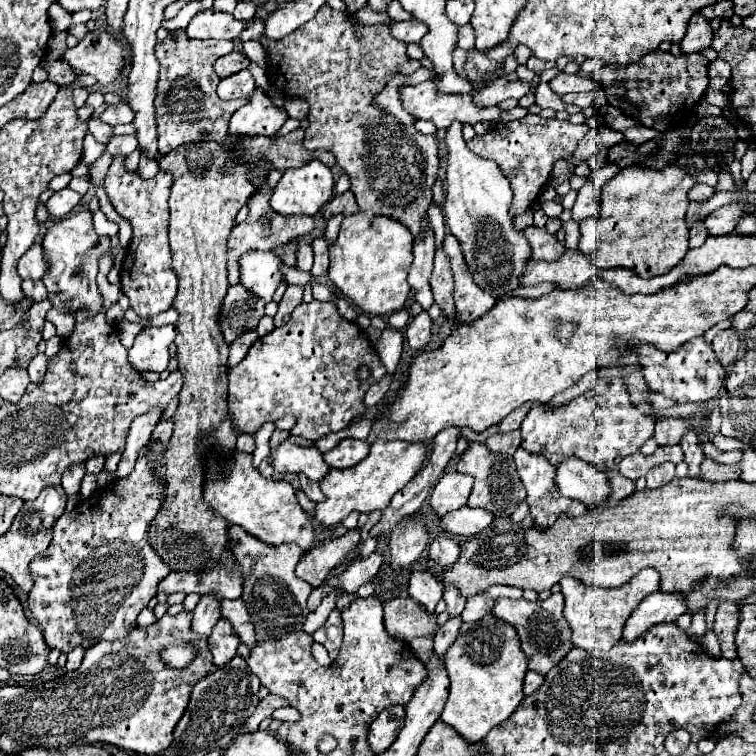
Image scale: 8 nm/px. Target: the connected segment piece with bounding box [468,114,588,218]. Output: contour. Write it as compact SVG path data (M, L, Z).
M528 114L520 120L498 124L492 132L486 132L484 136L474 136L472 140L468 140L468 148L482 158L494 160L502 170L502 174L510 180L514 190L510 212L516 218L534 204L540 190L548 184L554 162L560 158L570 158L586 132L588 124L584 122L572 124L570 120L556 120L556 118L542 118L538 114Z

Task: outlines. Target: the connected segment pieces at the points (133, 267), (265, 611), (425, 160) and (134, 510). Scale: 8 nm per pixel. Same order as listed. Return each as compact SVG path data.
M114 156L104 190L114 210L132 224L134 236L126 250L126 260L122 264L122 292L130 298L130 306L140 316L156 316L168 310L178 292L178 276L170 264L168 246L168 196L170 196L172 176L164 170L152 180L142 180L138 172L128 172L124 168L124 156Z
M236 524L228 526L228 546L236 556L236 564L242 566L242 578L244 578L242 600L256 626L258 640L266 642L272 638L280 638L288 632L302 630L302 624L308 616L306 598L312 592L312 586L300 580L294 574L294 570L300 558L304 556L304 550L298 544L280 544L280 546L264 544Z
M324 4L318 14L298 28L296 32L280 38L280 40L268 40L264 36L264 20L254 18L244 32L240 34L242 40L256 40L264 46L268 52L266 72L270 82L288 98L304 98L310 104L308 120L310 126L306 128L304 146L306 150L328 150L336 156L338 166L350 176L352 192L358 200L358 206L362 212L372 210L374 214L390 216L398 222L402 222L412 236L420 236L422 222L426 220L428 206L432 202L432 186L438 176L438 138L436 136L424 136L420 134L412 124L406 126L394 116L382 112L374 106L374 96L384 90L384 86L396 76L396 74L410 75L421 67L418 60L408 58L406 44L396 40L390 34L388 26L354 26L348 20L348 14L338 12Z
M142 448L130 476L110 480L104 488L92 492L90 498L82 500L72 512L66 512L58 518L58 522L54 524L54 538L50 548L46 548L30 564L34 588L28 596L28 608L36 622L42 626L44 638L52 648L64 654L68 654L76 646L88 650L102 640L124 638L130 630L136 628L138 614L156 596L158 584L172 572L172 568L152 548L148 538L152 520L160 512L164 498L164 480L158 478L148 466L146 448Z

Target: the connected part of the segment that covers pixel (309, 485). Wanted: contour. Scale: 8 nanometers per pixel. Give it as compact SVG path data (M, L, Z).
M300 476L300 482L302 482L302 490L306 492L306 496L312 500L312 502L322 502L324 500L324 494L320 490L320 484L308 480L306 476Z

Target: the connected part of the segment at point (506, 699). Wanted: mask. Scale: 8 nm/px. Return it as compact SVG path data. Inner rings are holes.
M486 614L478 622L472 624L464 622L460 626L460 634L446 656L446 670L450 676L450 696L440 720L456 728L456 732L460 732L460 736L464 736L466 740L482 740L494 726L510 718L524 698L522 684L528 672L528 658L520 648L520 638L516 634L516 628L496 618L494 614Z

